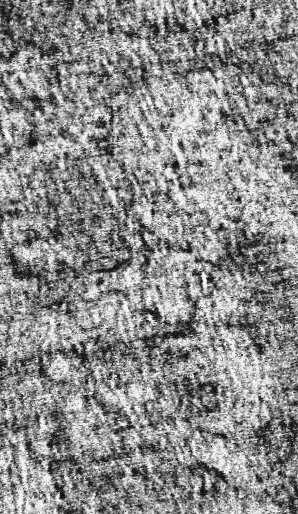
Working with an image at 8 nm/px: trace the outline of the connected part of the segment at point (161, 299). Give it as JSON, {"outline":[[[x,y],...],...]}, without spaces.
{"outline":[[[156,248],[148,252],[144,282],[142,282],[142,298],[146,310],[150,310],[158,320],[170,324],[186,324],[192,318],[194,302],[198,296],[210,292],[214,288],[212,278],[208,274],[208,264],[198,260],[186,250],[174,248]]]}

